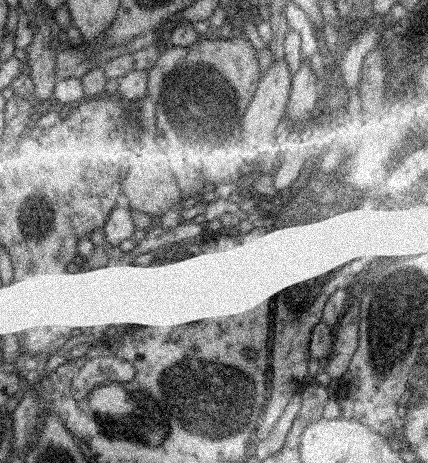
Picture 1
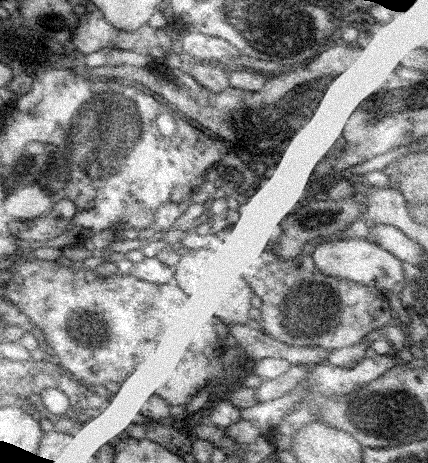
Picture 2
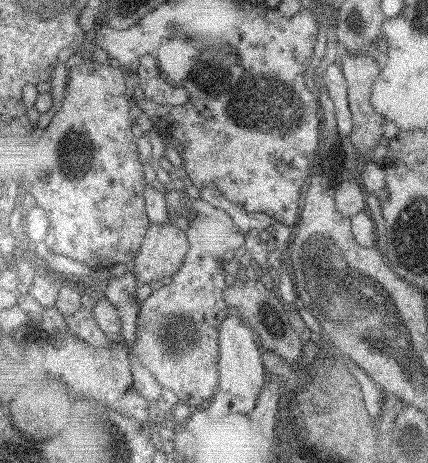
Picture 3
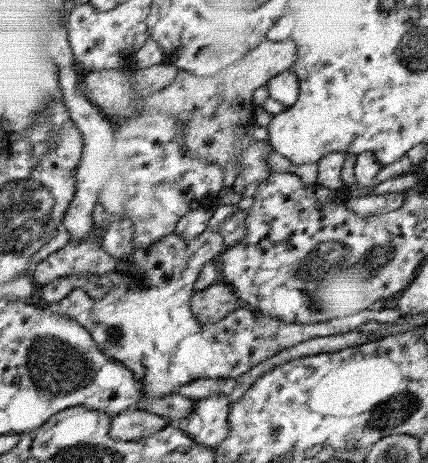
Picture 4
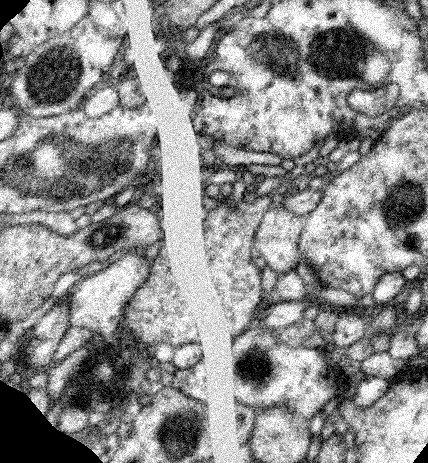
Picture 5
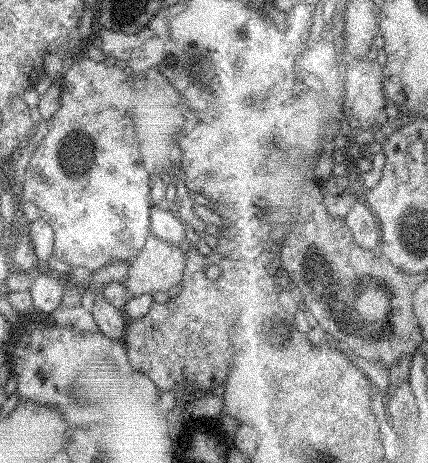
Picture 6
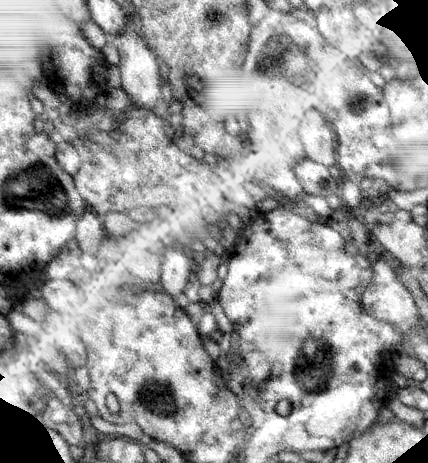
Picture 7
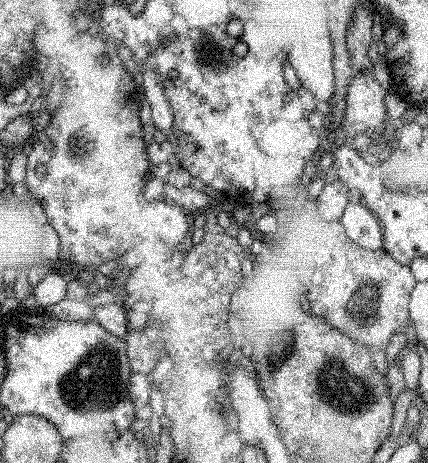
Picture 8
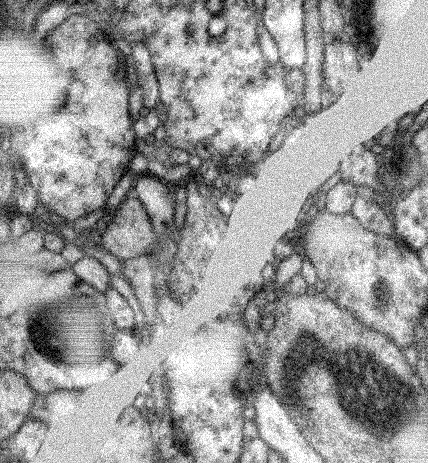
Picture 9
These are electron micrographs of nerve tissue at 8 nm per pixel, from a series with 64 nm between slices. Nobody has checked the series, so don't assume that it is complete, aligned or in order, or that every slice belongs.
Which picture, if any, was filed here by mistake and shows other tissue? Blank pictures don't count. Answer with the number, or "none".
4

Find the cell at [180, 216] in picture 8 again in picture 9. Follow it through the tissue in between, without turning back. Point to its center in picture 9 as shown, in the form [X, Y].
[151, 191]

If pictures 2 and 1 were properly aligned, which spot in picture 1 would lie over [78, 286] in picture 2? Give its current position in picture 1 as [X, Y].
[64, 261]

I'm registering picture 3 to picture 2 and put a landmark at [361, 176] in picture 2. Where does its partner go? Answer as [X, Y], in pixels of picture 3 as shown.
[319, 340]

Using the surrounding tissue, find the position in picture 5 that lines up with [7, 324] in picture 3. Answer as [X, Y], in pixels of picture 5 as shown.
[357, 382]

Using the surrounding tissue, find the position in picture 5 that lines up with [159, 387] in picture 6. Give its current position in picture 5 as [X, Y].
[179, 345]

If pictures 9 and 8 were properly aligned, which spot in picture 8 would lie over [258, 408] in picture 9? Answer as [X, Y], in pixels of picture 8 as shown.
[241, 414]

